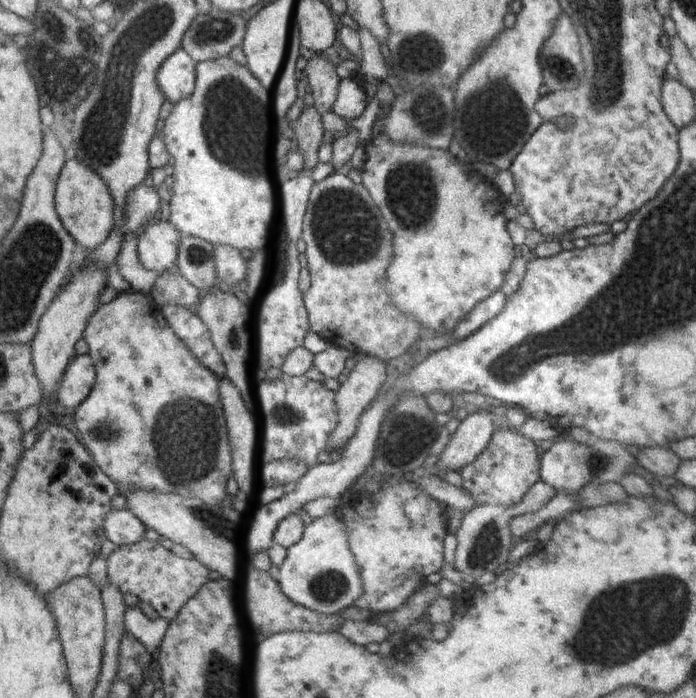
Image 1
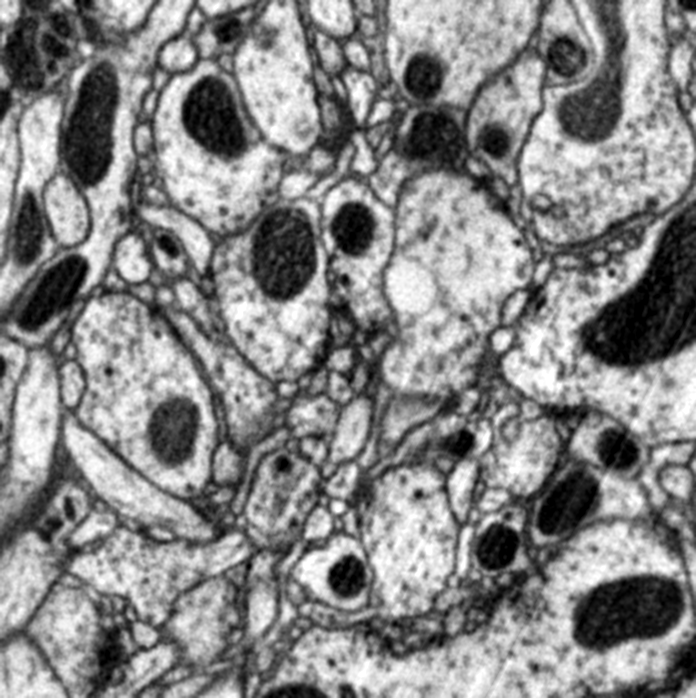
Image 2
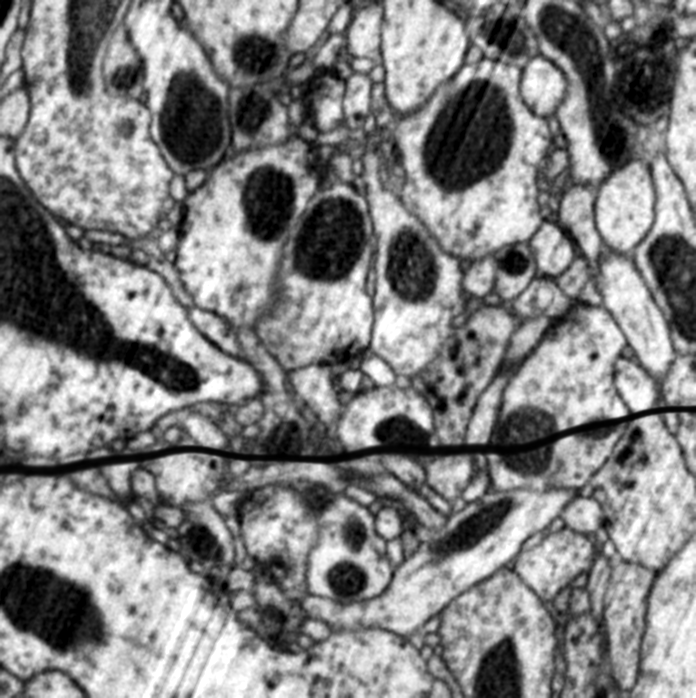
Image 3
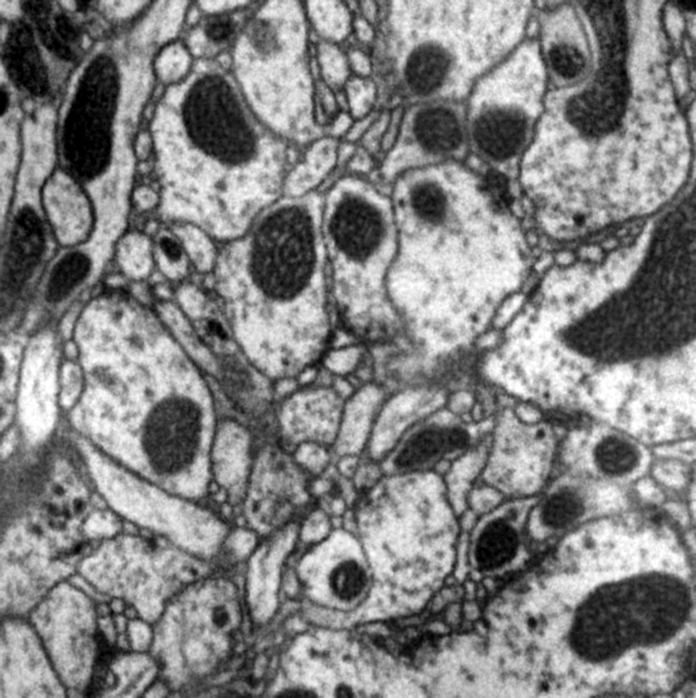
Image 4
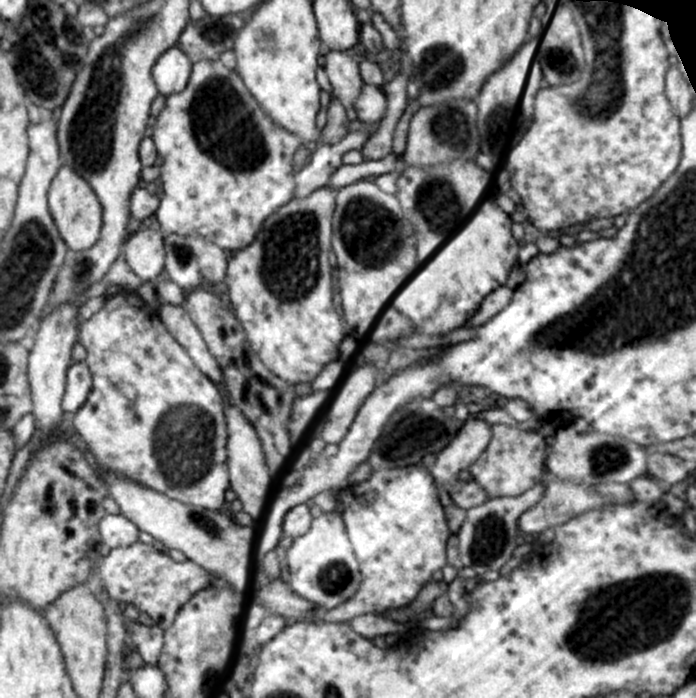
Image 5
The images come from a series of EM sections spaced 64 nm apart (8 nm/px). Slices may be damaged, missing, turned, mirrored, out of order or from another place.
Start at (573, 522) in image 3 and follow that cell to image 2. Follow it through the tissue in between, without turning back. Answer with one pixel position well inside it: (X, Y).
(99, 524)

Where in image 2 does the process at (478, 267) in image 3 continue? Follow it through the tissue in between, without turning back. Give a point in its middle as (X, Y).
(198, 246)

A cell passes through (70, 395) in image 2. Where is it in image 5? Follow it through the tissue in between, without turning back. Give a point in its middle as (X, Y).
(79, 381)

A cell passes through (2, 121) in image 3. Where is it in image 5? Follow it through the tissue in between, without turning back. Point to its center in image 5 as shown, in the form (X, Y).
(677, 91)

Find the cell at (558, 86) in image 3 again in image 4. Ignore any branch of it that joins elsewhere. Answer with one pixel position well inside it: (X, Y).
(172, 64)

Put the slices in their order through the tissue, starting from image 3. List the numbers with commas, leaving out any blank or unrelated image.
3, 1, 5, 4, 2

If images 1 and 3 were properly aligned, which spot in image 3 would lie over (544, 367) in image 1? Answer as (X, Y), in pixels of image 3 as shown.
(142, 378)

